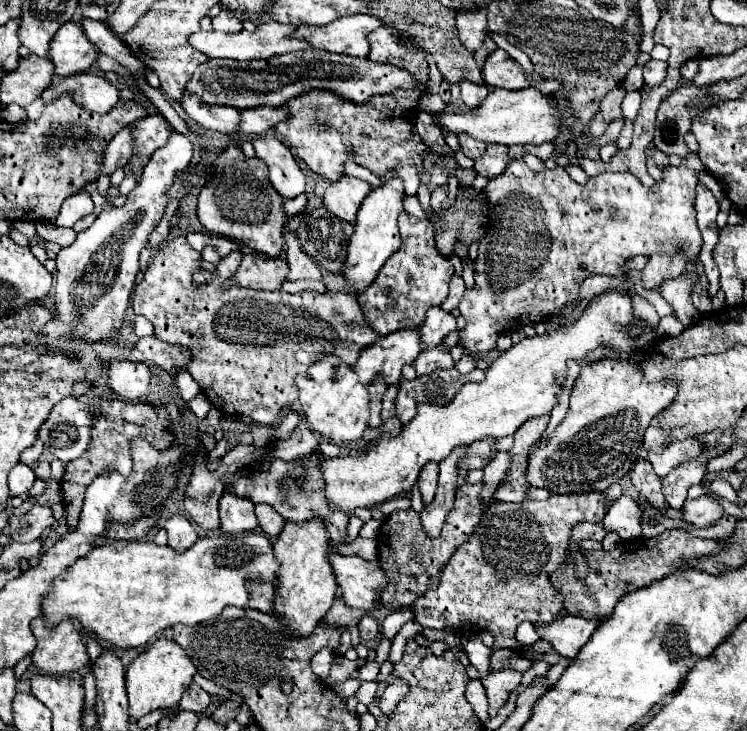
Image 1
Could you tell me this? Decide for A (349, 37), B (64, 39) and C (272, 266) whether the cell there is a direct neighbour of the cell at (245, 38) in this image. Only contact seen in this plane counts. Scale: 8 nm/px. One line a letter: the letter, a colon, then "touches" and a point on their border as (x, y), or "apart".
A: touches (300, 38)
B: apart
C: apart

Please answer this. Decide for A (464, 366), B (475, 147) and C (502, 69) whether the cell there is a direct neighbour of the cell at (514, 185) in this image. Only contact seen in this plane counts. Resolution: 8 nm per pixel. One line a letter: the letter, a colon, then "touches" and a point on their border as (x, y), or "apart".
A: touches (471, 353)
B: apart
C: apart

